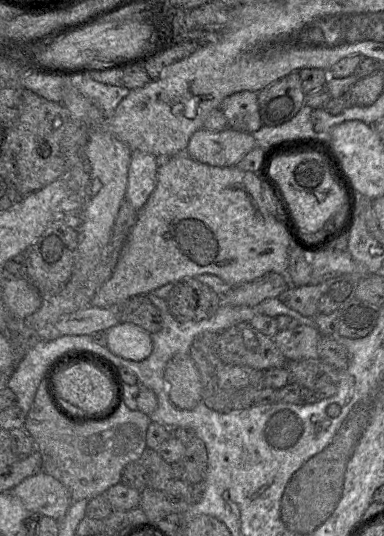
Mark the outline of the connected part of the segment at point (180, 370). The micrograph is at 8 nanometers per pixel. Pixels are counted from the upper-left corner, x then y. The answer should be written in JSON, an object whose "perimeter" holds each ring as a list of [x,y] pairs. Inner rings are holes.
{"perimeter":[[[189,354],[172,357],[166,364],[164,379],[176,408],[192,410],[201,402],[201,378]]]}

